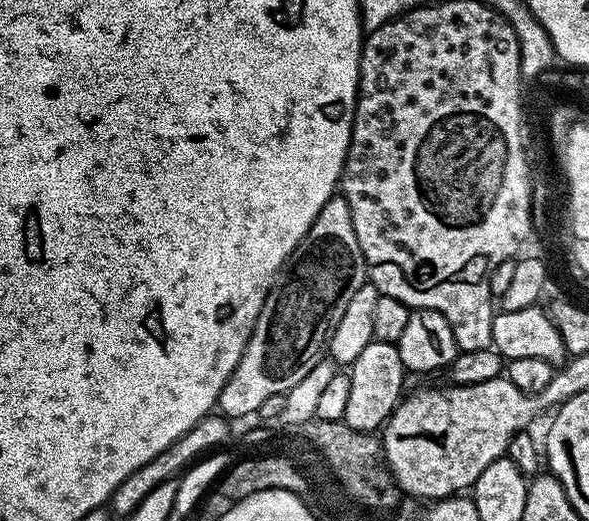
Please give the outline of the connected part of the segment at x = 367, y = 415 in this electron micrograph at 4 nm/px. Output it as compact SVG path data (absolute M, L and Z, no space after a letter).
M375 340L367 343L367 347L363 347L363 352L359 354L359 359L348 366L347 372L351 379L351 396L347 398L344 423L355 431L376 434L389 420L406 392L407 370L403 359L399 359L397 346Z

